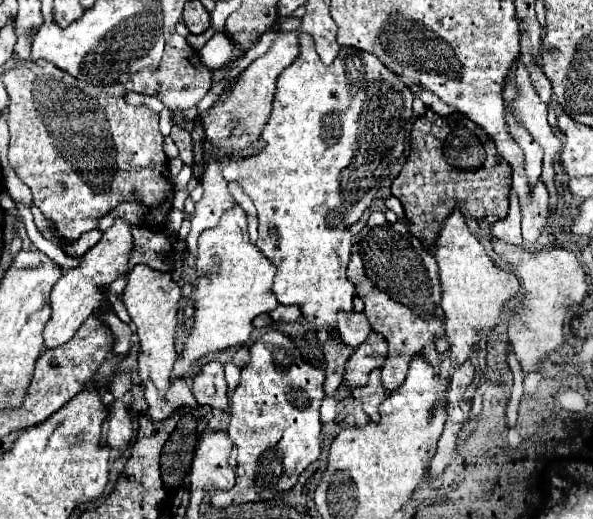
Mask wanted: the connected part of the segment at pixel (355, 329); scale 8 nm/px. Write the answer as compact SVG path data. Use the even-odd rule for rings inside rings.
M338 312L338 328L342 330L344 342L352 344L354 348L370 332L370 324L362 312Z

